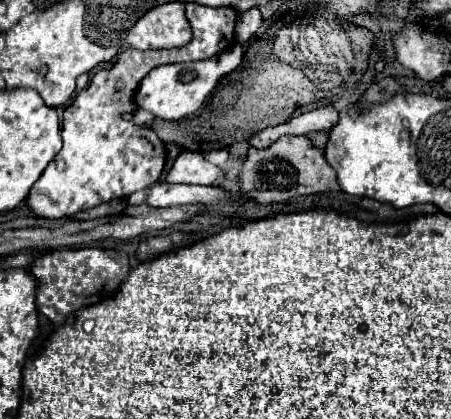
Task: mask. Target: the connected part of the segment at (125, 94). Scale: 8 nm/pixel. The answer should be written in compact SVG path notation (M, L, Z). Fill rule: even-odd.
M186 4L186 16L192 24L192 32L194 38L182 46L182 48L170 48L170 50L134 50L128 48L124 52L118 54L118 64L114 64L108 70L100 70L90 86L82 92L78 92L78 96L74 98L74 102L64 110L64 118L62 118L62 140L64 146L62 150L56 154L56 158L48 164L48 168L44 170L44 174L40 176L40 180L34 184L34 188L30 190L26 202L30 206L30 210L40 216L40 218L62 218L62 216L74 216L78 212L96 208L104 202L112 202L118 198L128 198L132 192L146 188L148 184L156 182L166 166L166 146L162 144L162 140L152 132L152 130L142 130L136 128L132 122L122 120L122 114L126 112L134 112L134 102L132 102L132 94L138 88L140 80L156 66L162 64L174 64L174 62L198 62L198 60L206 60L212 56L218 56L232 44L236 44L234 38L234 24L236 24L236 12L232 8L210 8L210 6L202 6L202 4Z

